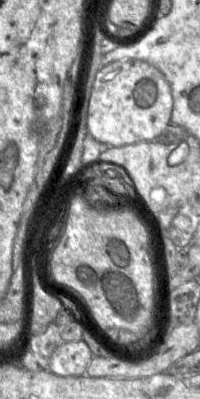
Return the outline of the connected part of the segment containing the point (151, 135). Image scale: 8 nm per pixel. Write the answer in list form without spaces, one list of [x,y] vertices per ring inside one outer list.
[[[121,59],[97,73],[88,106],[87,127],[97,141],[111,146],[157,140],[171,123],[172,109],[170,84],[157,67],[140,59]]]

